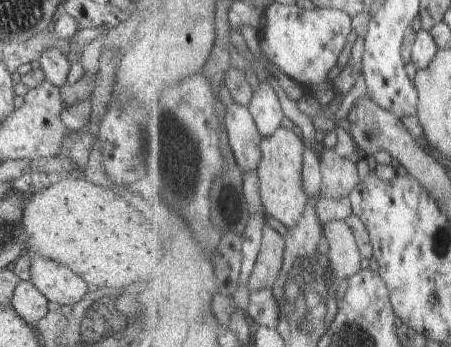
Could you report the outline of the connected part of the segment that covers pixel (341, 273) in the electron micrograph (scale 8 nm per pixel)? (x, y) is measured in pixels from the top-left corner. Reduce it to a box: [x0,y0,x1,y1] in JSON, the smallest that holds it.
[326,220,364,282]

